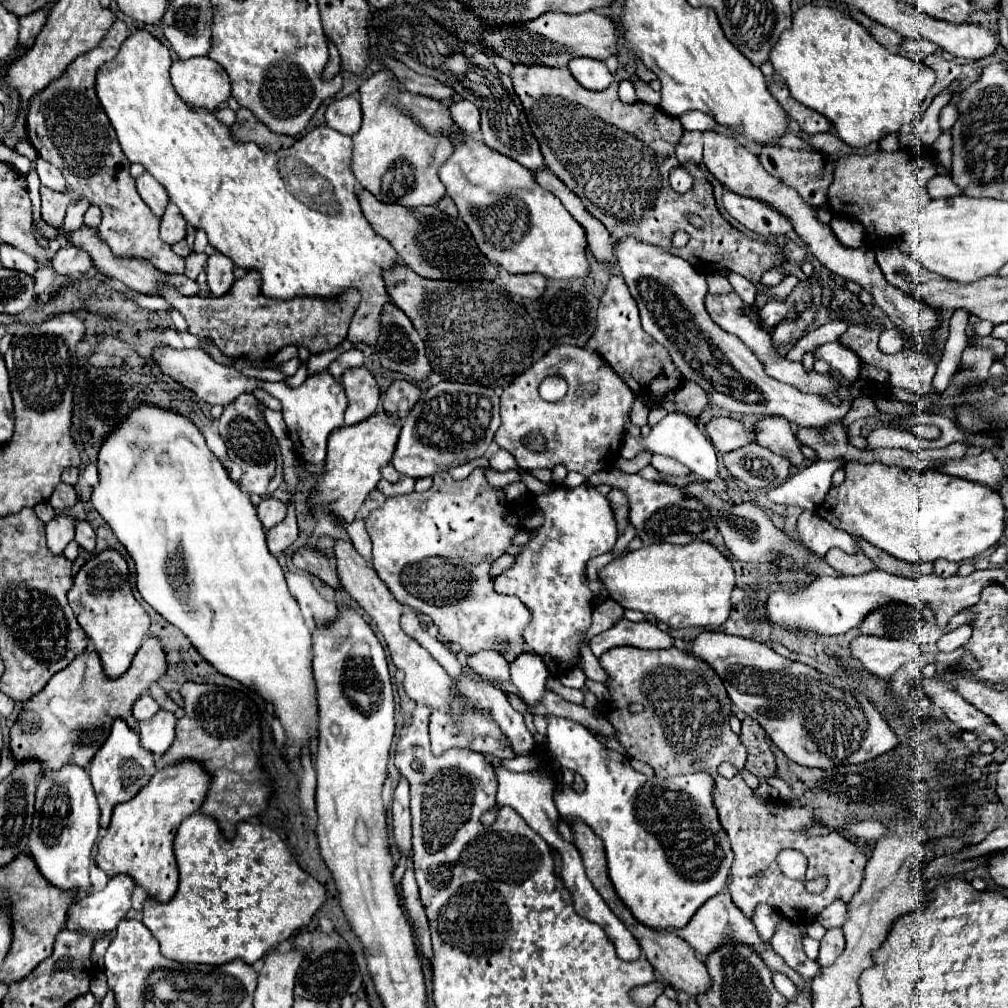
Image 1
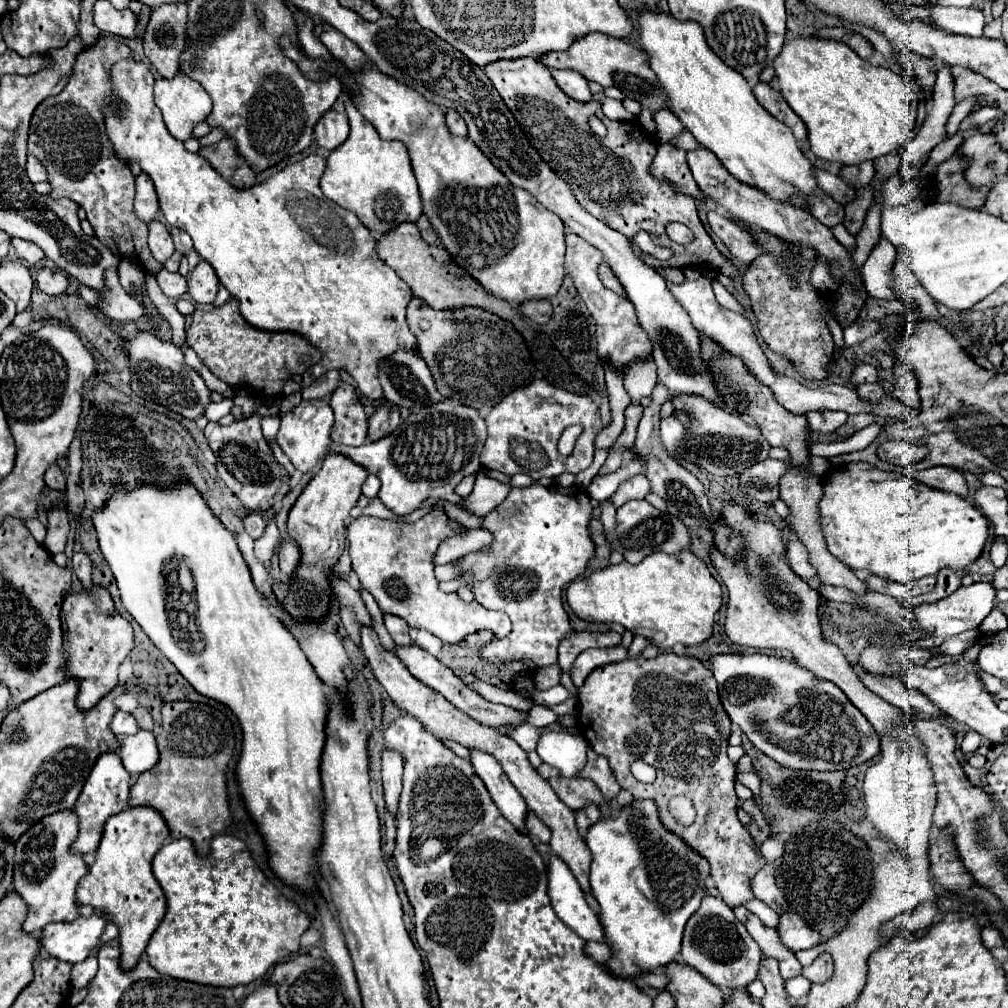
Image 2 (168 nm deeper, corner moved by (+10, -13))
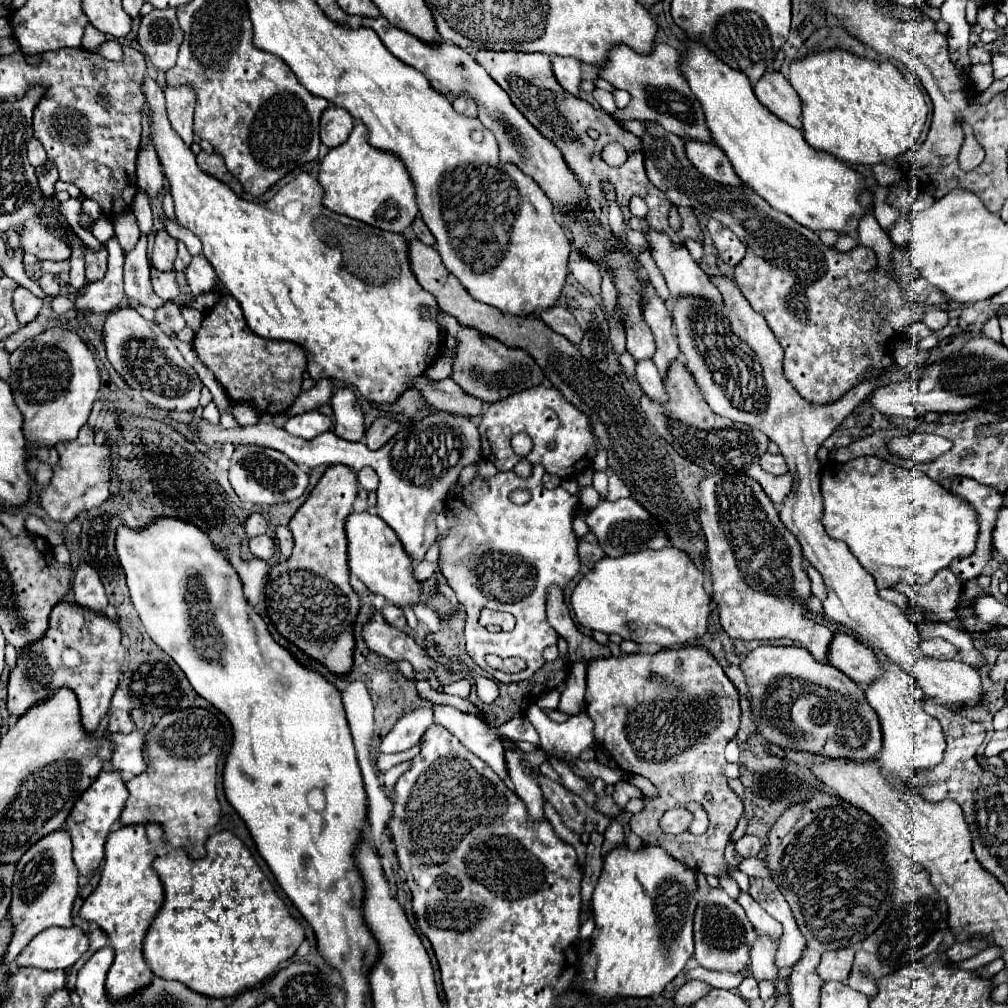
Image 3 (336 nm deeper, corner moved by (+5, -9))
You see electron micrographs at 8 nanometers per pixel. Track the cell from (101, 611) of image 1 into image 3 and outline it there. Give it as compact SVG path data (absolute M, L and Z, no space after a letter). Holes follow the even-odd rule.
M58 602L50 614L48 634L28 644L30 654L26 654L26 648L24 652L18 652L16 666L10 670L8 680L8 712L14 718L20 718L34 704L48 700L52 690L70 688L80 702L84 730L94 734L110 708L114 690L118 688L118 670L124 660L120 638L120 626L110 618L98 616L96 612L76 604Z

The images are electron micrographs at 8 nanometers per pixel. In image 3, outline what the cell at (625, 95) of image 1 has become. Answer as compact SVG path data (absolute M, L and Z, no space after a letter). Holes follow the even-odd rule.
M594 88L594 92L592 92L592 94L594 94L594 100L600 104L600 108L602 108L604 112L612 114L612 112L616 110L616 104L614 104L614 98L612 98L612 94L610 94L610 92Z

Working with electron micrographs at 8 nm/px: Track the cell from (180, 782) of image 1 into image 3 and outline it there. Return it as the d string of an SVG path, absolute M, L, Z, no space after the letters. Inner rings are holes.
M158 824L122 826L112 832L106 840L100 884L86 898L80 910L80 918L98 924L108 936L108 944L114 948L114 962L108 970L106 992L116 998L116 1002L128 1000L132 992L140 992L140 988L154 980L154 974L142 956L142 942L164 902L162 882L152 870L152 860L156 858L156 848L160 844L164 844L164 832Z

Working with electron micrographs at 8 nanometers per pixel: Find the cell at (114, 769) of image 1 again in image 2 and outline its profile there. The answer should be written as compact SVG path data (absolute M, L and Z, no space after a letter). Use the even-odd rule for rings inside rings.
M105 752L103 756L99 756L99 760L95 762L89 778L85 780L85 786L75 802L75 814L79 816L79 836L75 840L73 850L79 854L87 854L87 852L95 852L101 840L101 832L103 832L103 824L111 814L119 814L123 810L129 808L129 798L131 798L131 784L133 778L131 774L123 768L121 760L117 754L113 752Z

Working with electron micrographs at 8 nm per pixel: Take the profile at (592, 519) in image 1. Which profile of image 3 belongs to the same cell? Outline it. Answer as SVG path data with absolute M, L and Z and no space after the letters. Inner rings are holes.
M536 464L532 466L532 474L528 478L520 478L516 472L498 472L492 478L482 478L480 474L474 476L470 484L456 484L454 492L450 488L448 492L448 510L456 516L452 528L438 540L440 546L440 572L444 574L448 586L454 590L458 604L466 612L466 650L470 658L484 668L492 678L498 682L522 682L528 680L536 670L542 668L544 658L542 652L544 648L556 644L556 630L548 624L546 620L546 592L552 584L558 584L560 588L570 582L578 570L580 570L580 560L578 560L578 540L572 532L572 514L574 508L578 506L578 496L568 494L564 488L554 488L546 490L542 486L542 476L544 476L544 466ZM512 490L530 490L532 500L524 506L516 506L510 500ZM480 608L492 608L492 610L504 610L510 612L516 618L516 626L512 632L500 632L500 634L490 634L486 628L478 624L478 612ZM486 654L498 654L500 658L524 658L528 662L528 668L520 674L504 674L498 670L488 668L486 664Z

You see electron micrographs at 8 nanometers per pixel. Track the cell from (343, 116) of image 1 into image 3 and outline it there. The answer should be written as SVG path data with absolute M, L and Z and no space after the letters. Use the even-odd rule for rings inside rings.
M330 106L322 112L320 138L322 138L324 146L336 148L336 146L344 144L352 132L352 128L354 128L354 118L344 108Z

